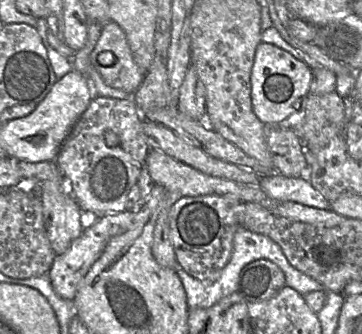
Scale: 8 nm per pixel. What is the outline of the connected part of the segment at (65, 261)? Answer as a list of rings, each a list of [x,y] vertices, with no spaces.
[[[138,210],[109,213],[99,218],[73,241],[68,250],[57,255],[49,271],[50,280],[56,293],[64,299],[74,300],[83,278],[93,264],[98,260],[108,242],[115,236],[121,235],[133,228]]]

